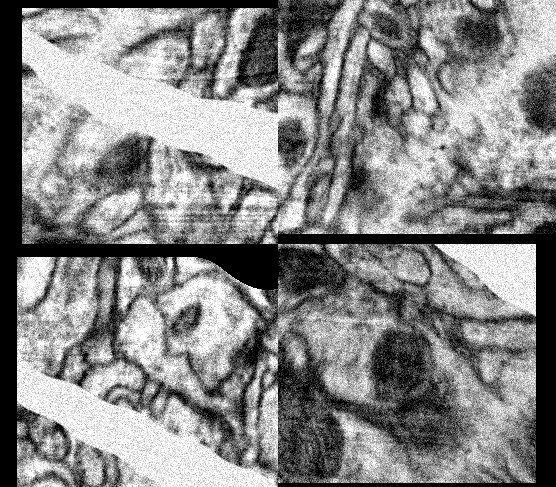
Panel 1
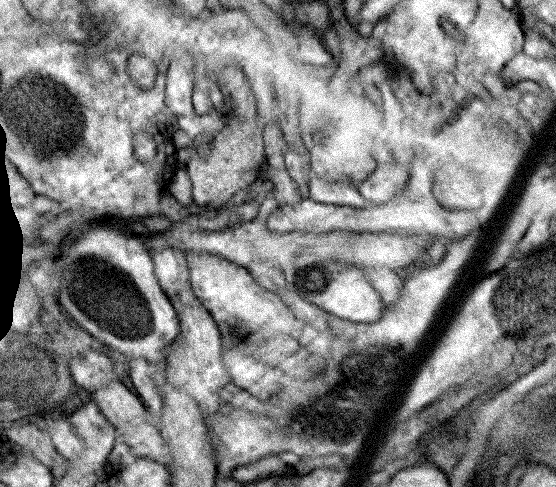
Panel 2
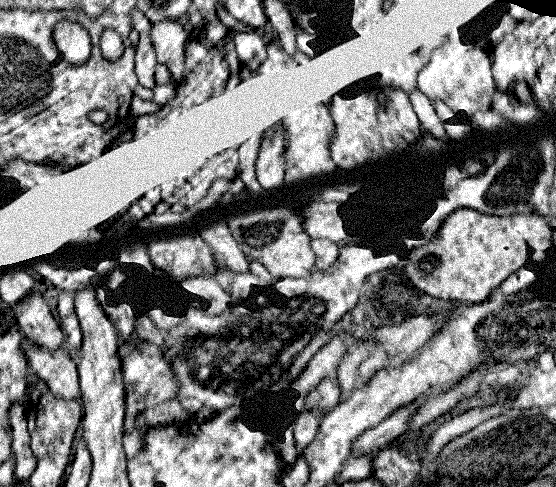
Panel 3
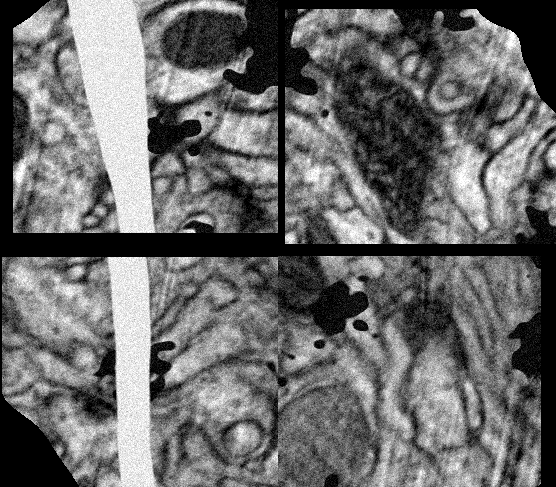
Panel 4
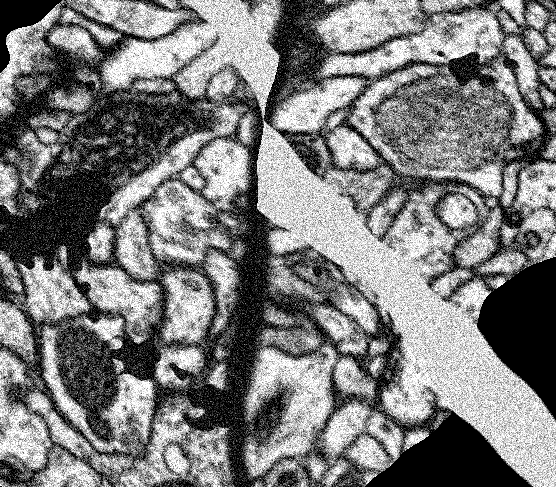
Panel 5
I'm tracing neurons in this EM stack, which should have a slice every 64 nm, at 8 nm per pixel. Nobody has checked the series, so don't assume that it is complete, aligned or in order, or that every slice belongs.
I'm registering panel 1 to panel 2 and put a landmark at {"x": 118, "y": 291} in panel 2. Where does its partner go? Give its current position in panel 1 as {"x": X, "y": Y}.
{"x": 273, "y": 31}

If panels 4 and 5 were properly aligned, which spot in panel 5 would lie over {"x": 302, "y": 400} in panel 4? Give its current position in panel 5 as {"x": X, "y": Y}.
{"x": 403, "y": 146}

